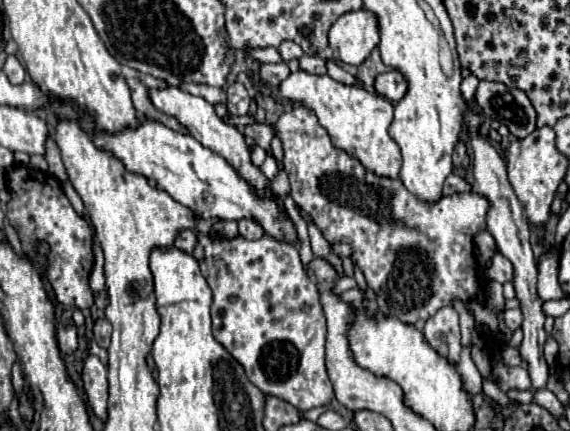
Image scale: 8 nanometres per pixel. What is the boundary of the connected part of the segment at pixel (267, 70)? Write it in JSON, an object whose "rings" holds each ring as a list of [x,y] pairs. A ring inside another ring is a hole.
{"rings":[[[276,63],[276,65],[260,65],[258,69],[260,79],[268,85],[268,87],[278,87],[280,81],[284,81],[290,75],[290,69],[286,63]]]}

